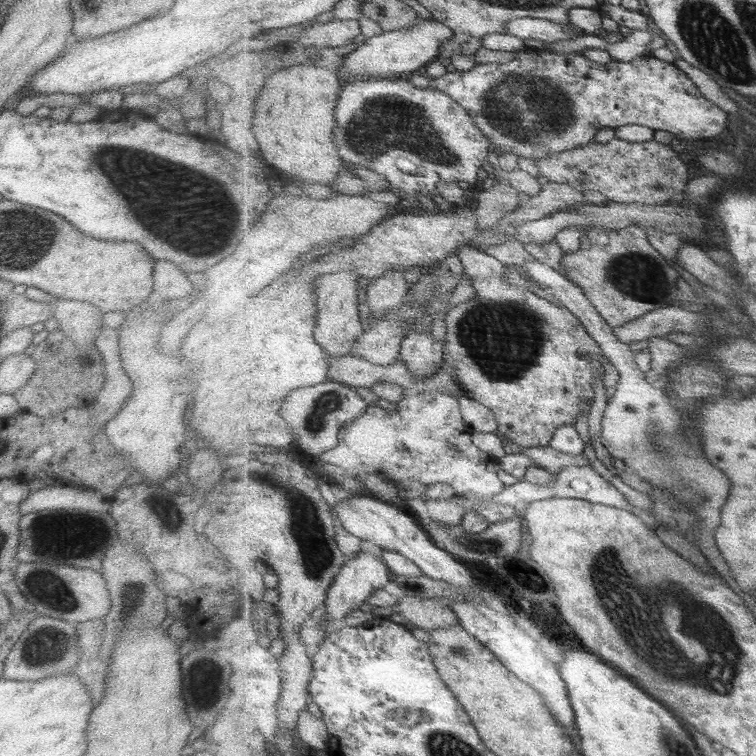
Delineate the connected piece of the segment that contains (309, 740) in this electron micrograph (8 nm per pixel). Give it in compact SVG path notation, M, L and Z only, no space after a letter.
M306 709L298 722L298 738L307 752L315 750L328 750L332 744L331 736L323 718L317 718Z

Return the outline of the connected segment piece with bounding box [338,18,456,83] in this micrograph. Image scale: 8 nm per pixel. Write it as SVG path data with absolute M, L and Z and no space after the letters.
M434 18L410 29L385 32L380 36L370 37L366 44L344 59L343 65L338 70L339 76L345 83L374 78L401 79L402 74L415 74L437 60L441 54L442 43L452 39L455 34L452 28Z

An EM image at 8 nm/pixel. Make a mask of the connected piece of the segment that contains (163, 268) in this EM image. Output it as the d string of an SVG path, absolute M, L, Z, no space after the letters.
M154 260L154 290L164 298L184 298L192 292L186 274L172 262Z

